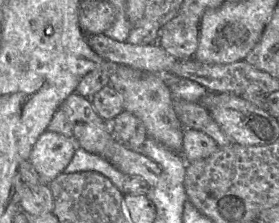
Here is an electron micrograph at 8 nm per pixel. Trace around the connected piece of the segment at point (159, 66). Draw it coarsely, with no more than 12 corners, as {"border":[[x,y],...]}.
{"border":[[104,33],[85,34],[103,59],[148,73],[179,61],[158,42],[133,45]]}

